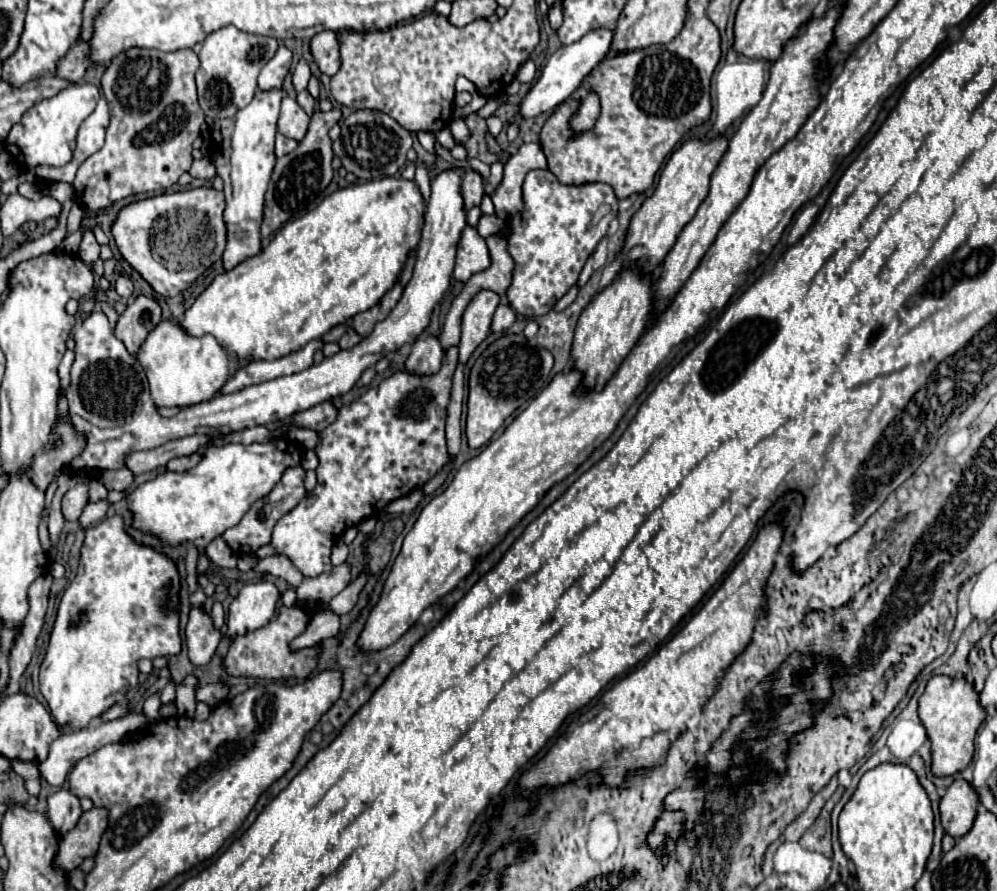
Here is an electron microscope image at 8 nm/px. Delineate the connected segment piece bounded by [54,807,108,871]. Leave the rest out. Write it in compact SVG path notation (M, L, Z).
M90 809L86 811L78 825L66 833L66 837L62 835L60 839L60 849L56 855L56 867L64 869L64 871L72 871L76 867L80 867L80 863L86 857L96 855L102 833L106 831L108 825L108 813L106 809Z

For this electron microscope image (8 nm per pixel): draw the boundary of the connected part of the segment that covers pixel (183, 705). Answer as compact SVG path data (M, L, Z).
M188 677L184 683L176 685L176 709L178 715L192 719L196 713L196 697L194 697L194 685L196 679Z

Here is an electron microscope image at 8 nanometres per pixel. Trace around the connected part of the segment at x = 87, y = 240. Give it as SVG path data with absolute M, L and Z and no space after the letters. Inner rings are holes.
M86 231L86 233L84 233L84 239L82 239L80 249L78 249L78 255L80 255L80 259L82 259L84 263L88 263L88 265L99 259L99 244L96 242L92 231Z

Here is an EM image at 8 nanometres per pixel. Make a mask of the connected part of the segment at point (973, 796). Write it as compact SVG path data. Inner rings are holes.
M956 779L940 801L940 815L946 833L956 839L962 837L962 833L968 833L974 823L978 803L976 789L966 779Z

